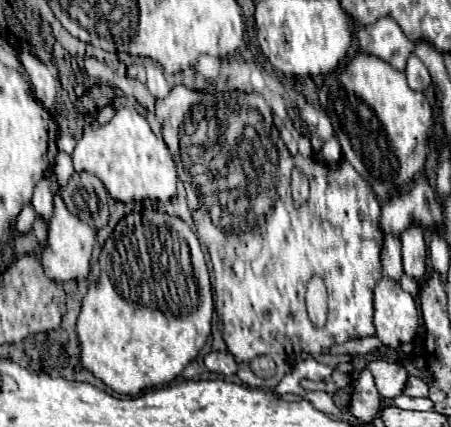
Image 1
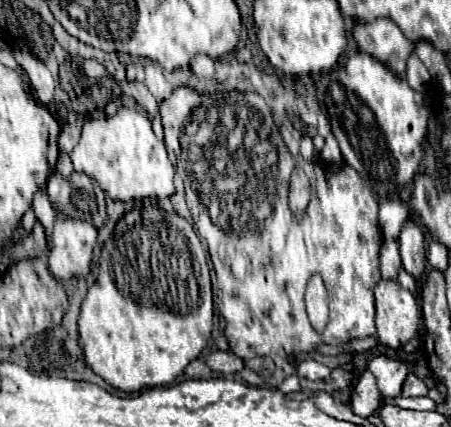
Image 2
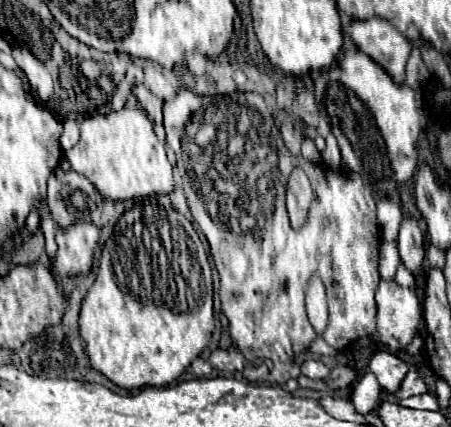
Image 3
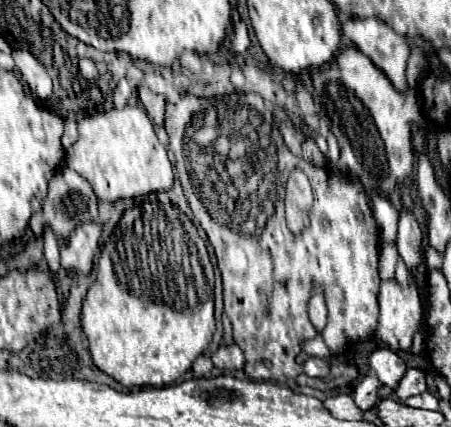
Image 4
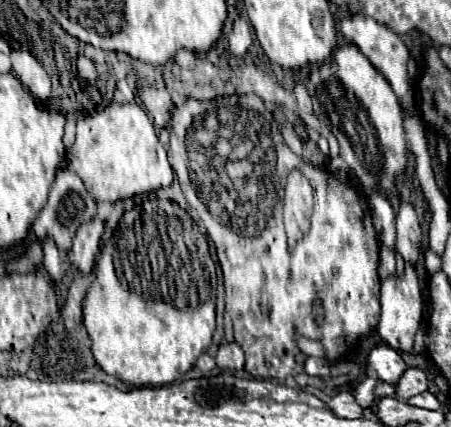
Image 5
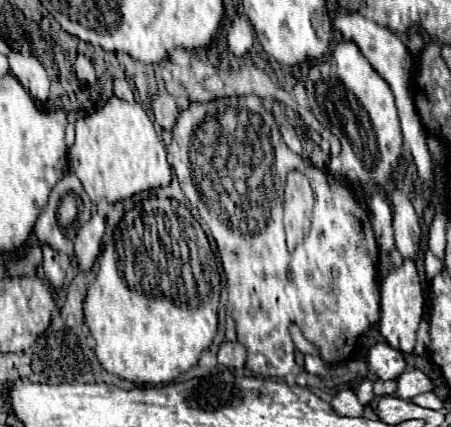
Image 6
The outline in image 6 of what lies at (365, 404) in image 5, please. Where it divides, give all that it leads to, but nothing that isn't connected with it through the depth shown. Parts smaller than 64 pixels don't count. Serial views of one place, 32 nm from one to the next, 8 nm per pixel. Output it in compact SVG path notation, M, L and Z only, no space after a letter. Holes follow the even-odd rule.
M362 382L358 388L356 388L356 396L362 404L370 404L372 398L374 398L374 392L372 392L372 382Z

